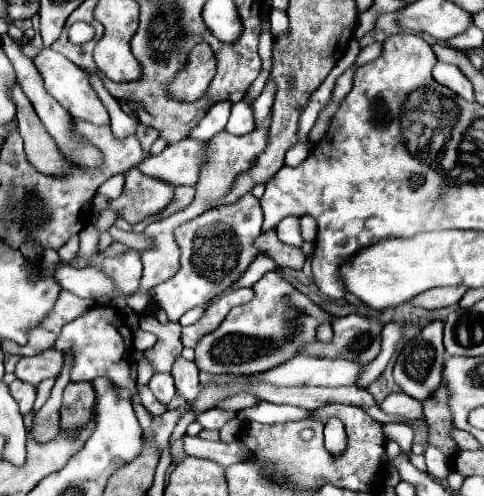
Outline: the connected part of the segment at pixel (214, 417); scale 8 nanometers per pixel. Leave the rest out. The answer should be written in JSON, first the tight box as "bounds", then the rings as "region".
{"bounds":[197,408,237,430],"region":[[[217,408],[217,410],[201,412],[201,414],[197,416],[197,422],[199,422],[203,428],[207,428],[207,430],[221,430],[221,428],[227,424],[227,420],[233,420],[235,416],[237,416],[235,410],[221,410],[221,408]]]}

